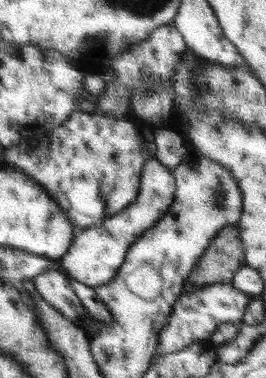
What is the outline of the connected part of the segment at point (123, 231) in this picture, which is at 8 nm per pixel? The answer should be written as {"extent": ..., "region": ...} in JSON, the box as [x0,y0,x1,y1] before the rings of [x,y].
{"extent":[60,158,175,288],"region":[[[150,158],[144,164],[140,176],[140,190],[133,204],[111,218],[104,219],[98,225],[76,232],[69,251],[60,258],[63,270],[70,278],[86,286],[95,288],[110,282],[118,274],[120,266],[124,264],[130,246],[142,236],[142,233],[162,219],[166,212],[169,212],[175,194],[175,175],[172,175],[171,169],[164,166],[160,160]]]}

